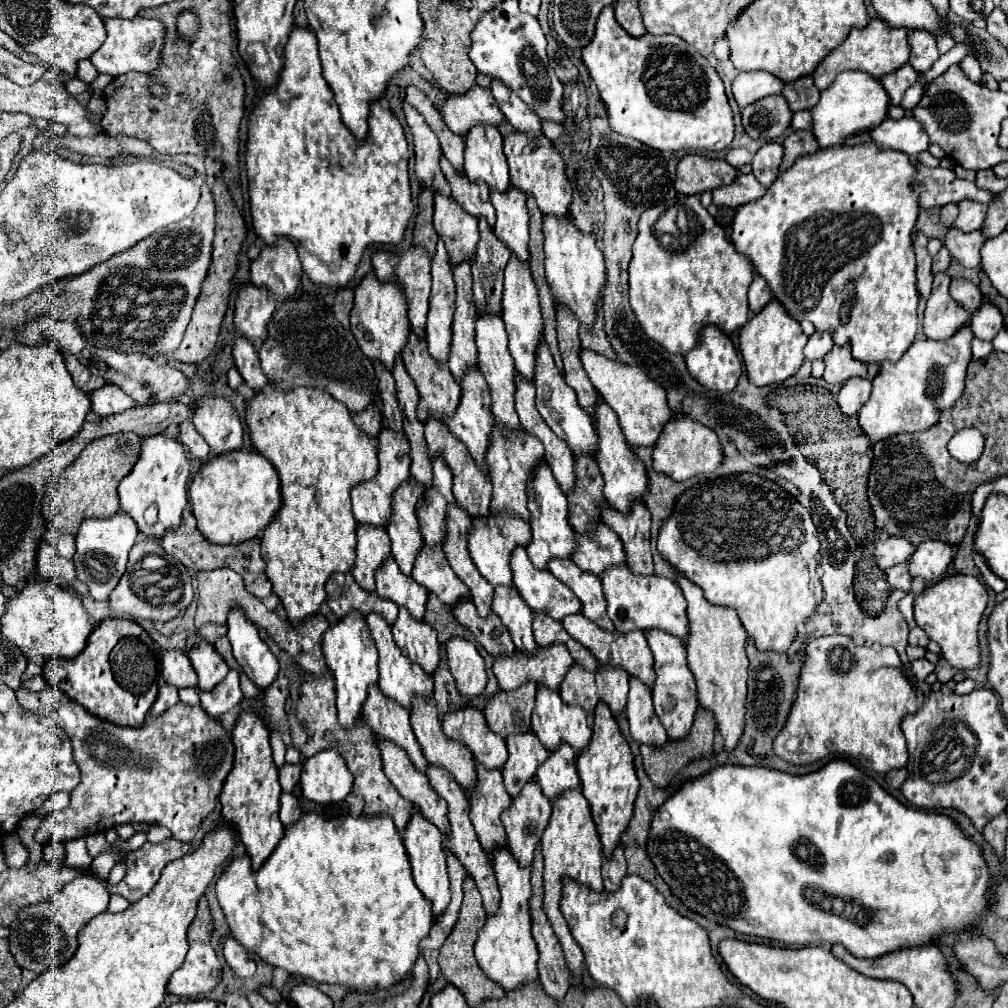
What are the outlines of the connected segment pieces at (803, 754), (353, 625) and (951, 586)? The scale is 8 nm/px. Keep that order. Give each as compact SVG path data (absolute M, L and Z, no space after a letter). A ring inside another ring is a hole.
M825 636L807 644L807 660L801 668L801 680L797 688L797 698L789 712L787 724L775 738L775 754L791 764L811 764L827 756L851 756L865 758L867 766L875 772L891 772L903 768L909 760L907 740L901 730L905 716L917 712L925 698L903 674L899 654L895 648L873 650L867 646L857 646L849 636ZM795 738L799 746L787 750L787 742Z
M357 612L345 616L339 620L335 628L329 628L323 636L323 654L327 660L329 670L335 678L335 690L337 690L337 716L339 724L345 730L353 730L357 720L361 718L363 704L369 696L369 688L379 684L379 666L377 666L377 650L371 640L371 634L367 632L365 618L361 618Z
M955 574L941 578L939 582L925 588L923 594L915 598L915 622L919 628L927 632L931 640L935 640L941 646L941 656L957 670L969 670L979 664L979 644L977 644L977 626L983 616L983 610L987 606L987 590L981 584L979 578L967 576L967 574Z

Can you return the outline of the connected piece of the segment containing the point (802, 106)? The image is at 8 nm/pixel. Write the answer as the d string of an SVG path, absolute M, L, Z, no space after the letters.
M801 76L799 80L785 84L783 96L793 112L811 110L819 102L819 90L815 88L811 76Z

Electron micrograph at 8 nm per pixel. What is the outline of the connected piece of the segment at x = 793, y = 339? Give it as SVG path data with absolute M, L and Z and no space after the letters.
M771 300L761 312L757 312L739 334L739 348L741 356L749 374L749 382L755 386L767 386L773 382L783 382L789 376L793 376L805 356L803 346L807 344L807 336L803 334L799 322L787 314L787 310L779 304L779 300Z

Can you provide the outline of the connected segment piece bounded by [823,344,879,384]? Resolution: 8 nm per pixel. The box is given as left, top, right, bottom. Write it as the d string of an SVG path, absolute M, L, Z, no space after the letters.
M835 344L823 360L825 360L823 378L829 384L843 384L845 380L849 380L853 376L863 376L863 378L873 380L875 374L879 372L879 364L865 364L861 360L855 360L851 356L849 344L843 344L843 346Z

